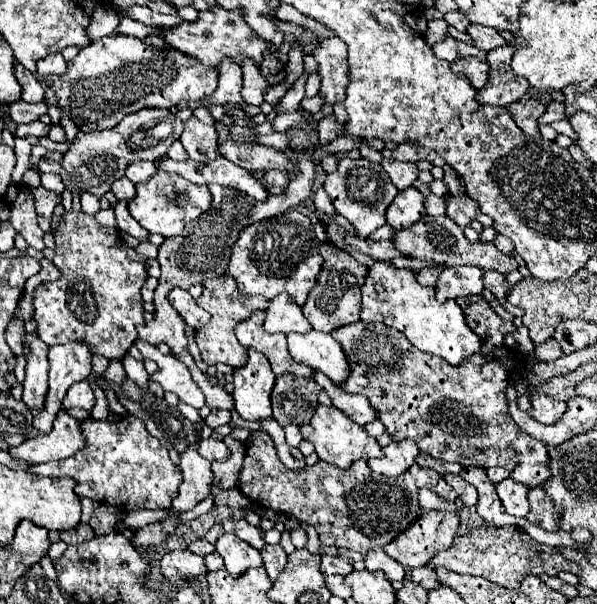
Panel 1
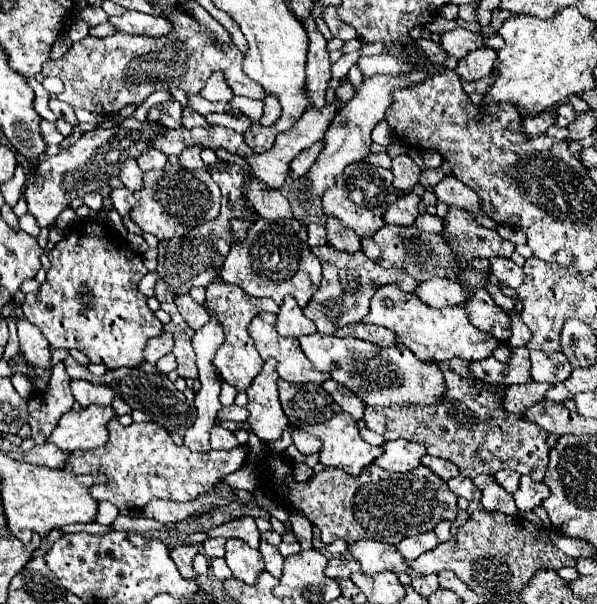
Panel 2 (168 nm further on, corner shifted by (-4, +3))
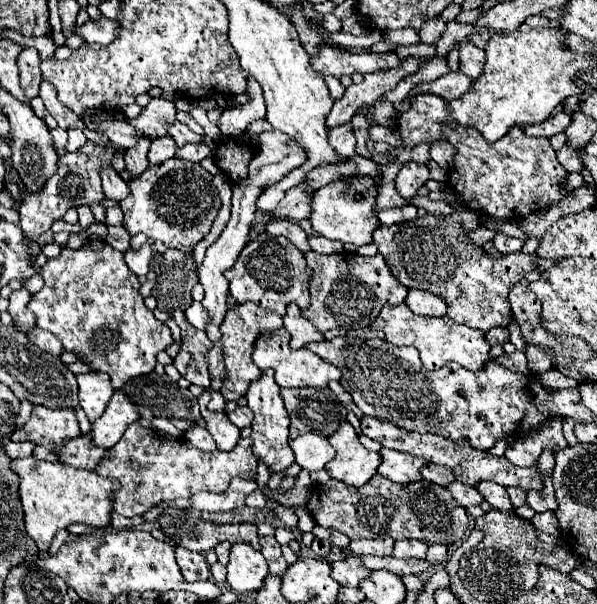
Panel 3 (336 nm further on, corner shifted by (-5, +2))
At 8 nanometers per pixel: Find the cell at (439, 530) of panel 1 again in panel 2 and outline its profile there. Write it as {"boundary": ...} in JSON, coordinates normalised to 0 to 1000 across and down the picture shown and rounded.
{"boundary":[[[722,879],[722,882],[698,886],[698,889],[682,889],[678,896],[672,896],[672,899],[665,902],[665,909],[672,912],[672,919],[675,919],[682,929],[692,929],[692,925],[698,925],[705,916],[729,909],[732,899],[735,899],[735,896],[732,896],[729,882]]]}

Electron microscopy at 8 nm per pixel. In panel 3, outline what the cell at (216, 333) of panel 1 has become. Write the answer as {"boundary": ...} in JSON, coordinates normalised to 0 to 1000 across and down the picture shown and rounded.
{"boundary":[[[422,500],[395,503],[392,510],[385,510],[379,517],[379,526],[375,526],[372,540],[369,540],[372,570],[375,570],[375,599],[379,599],[379,632],[375,632],[372,646],[369,646],[369,652],[379,662],[402,662],[415,649],[415,636],[439,623],[436,609],[422,599],[425,563],[439,550],[452,550],[452,546],[462,546],[469,540],[472,540],[472,523],[469,520],[459,520],[456,513],[446,513],[446,510],[429,507]]]}

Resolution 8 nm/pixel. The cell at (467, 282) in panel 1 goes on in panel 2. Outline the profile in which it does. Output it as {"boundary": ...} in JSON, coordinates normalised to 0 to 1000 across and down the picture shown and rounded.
{"boundary":[[[719,462],[712,469],[702,469],[695,478],[695,488],[712,505],[725,505],[729,512],[742,512],[749,505],[772,505],[782,492],[782,475],[769,472],[762,462]]]}

